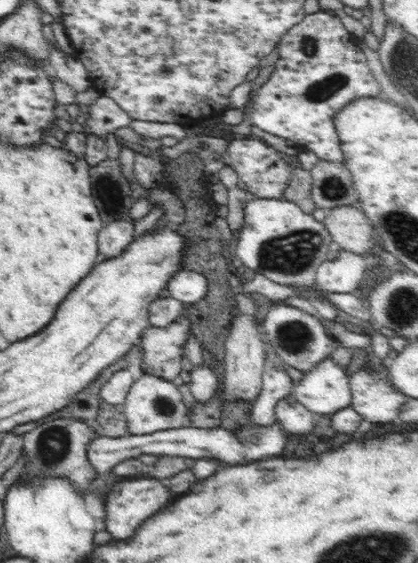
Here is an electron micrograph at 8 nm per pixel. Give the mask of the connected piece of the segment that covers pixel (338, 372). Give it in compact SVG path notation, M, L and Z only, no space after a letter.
M329 357L297 381L293 396L313 413L332 415L350 405L352 391L349 382L345 368Z

